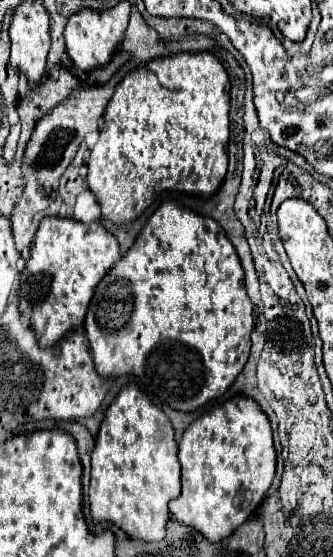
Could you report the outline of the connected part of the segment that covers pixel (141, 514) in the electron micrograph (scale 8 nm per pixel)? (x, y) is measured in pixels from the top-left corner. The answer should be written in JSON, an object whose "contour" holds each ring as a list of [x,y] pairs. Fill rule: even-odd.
{"contour":[[[135,383],[125,385],[105,411],[91,453],[89,509],[95,523],[111,521],[139,541],[161,541],[169,521],[167,503],[181,493],[175,431],[167,415]]]}

